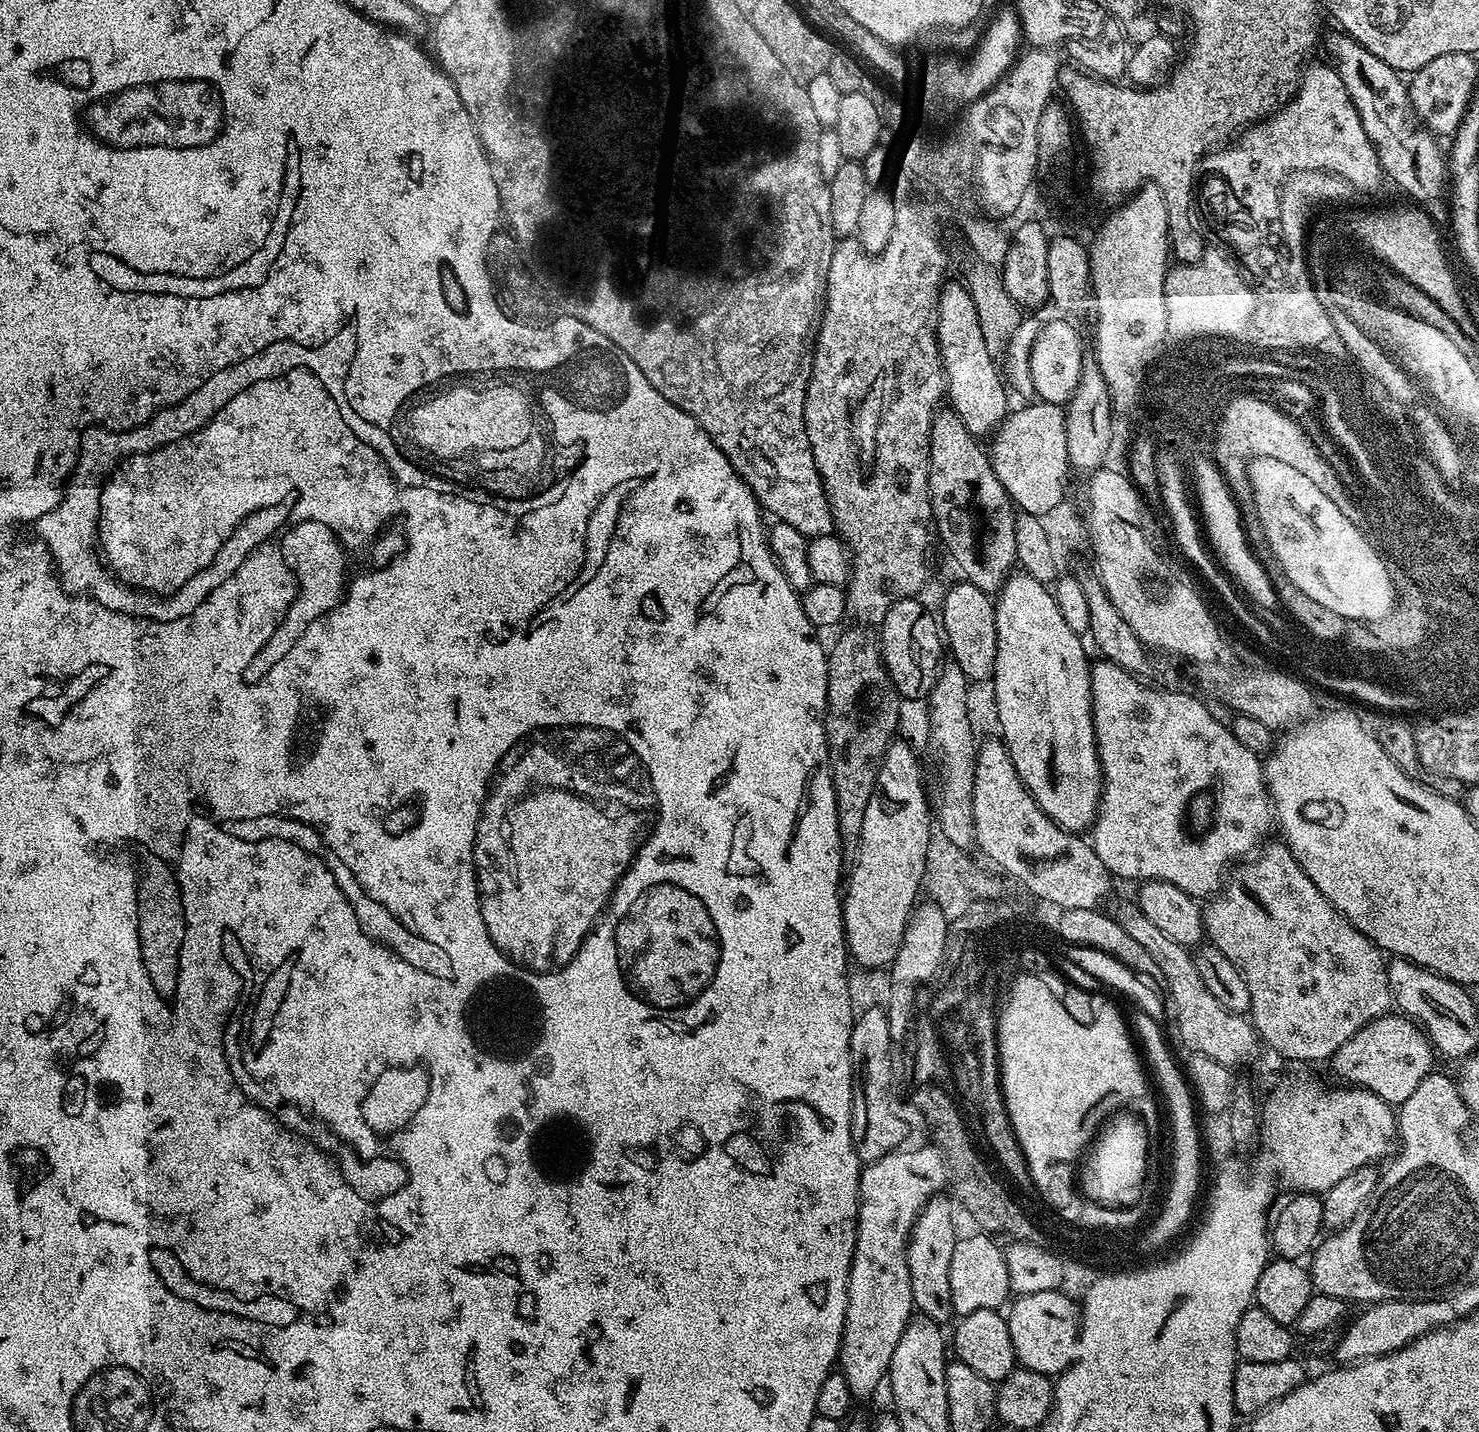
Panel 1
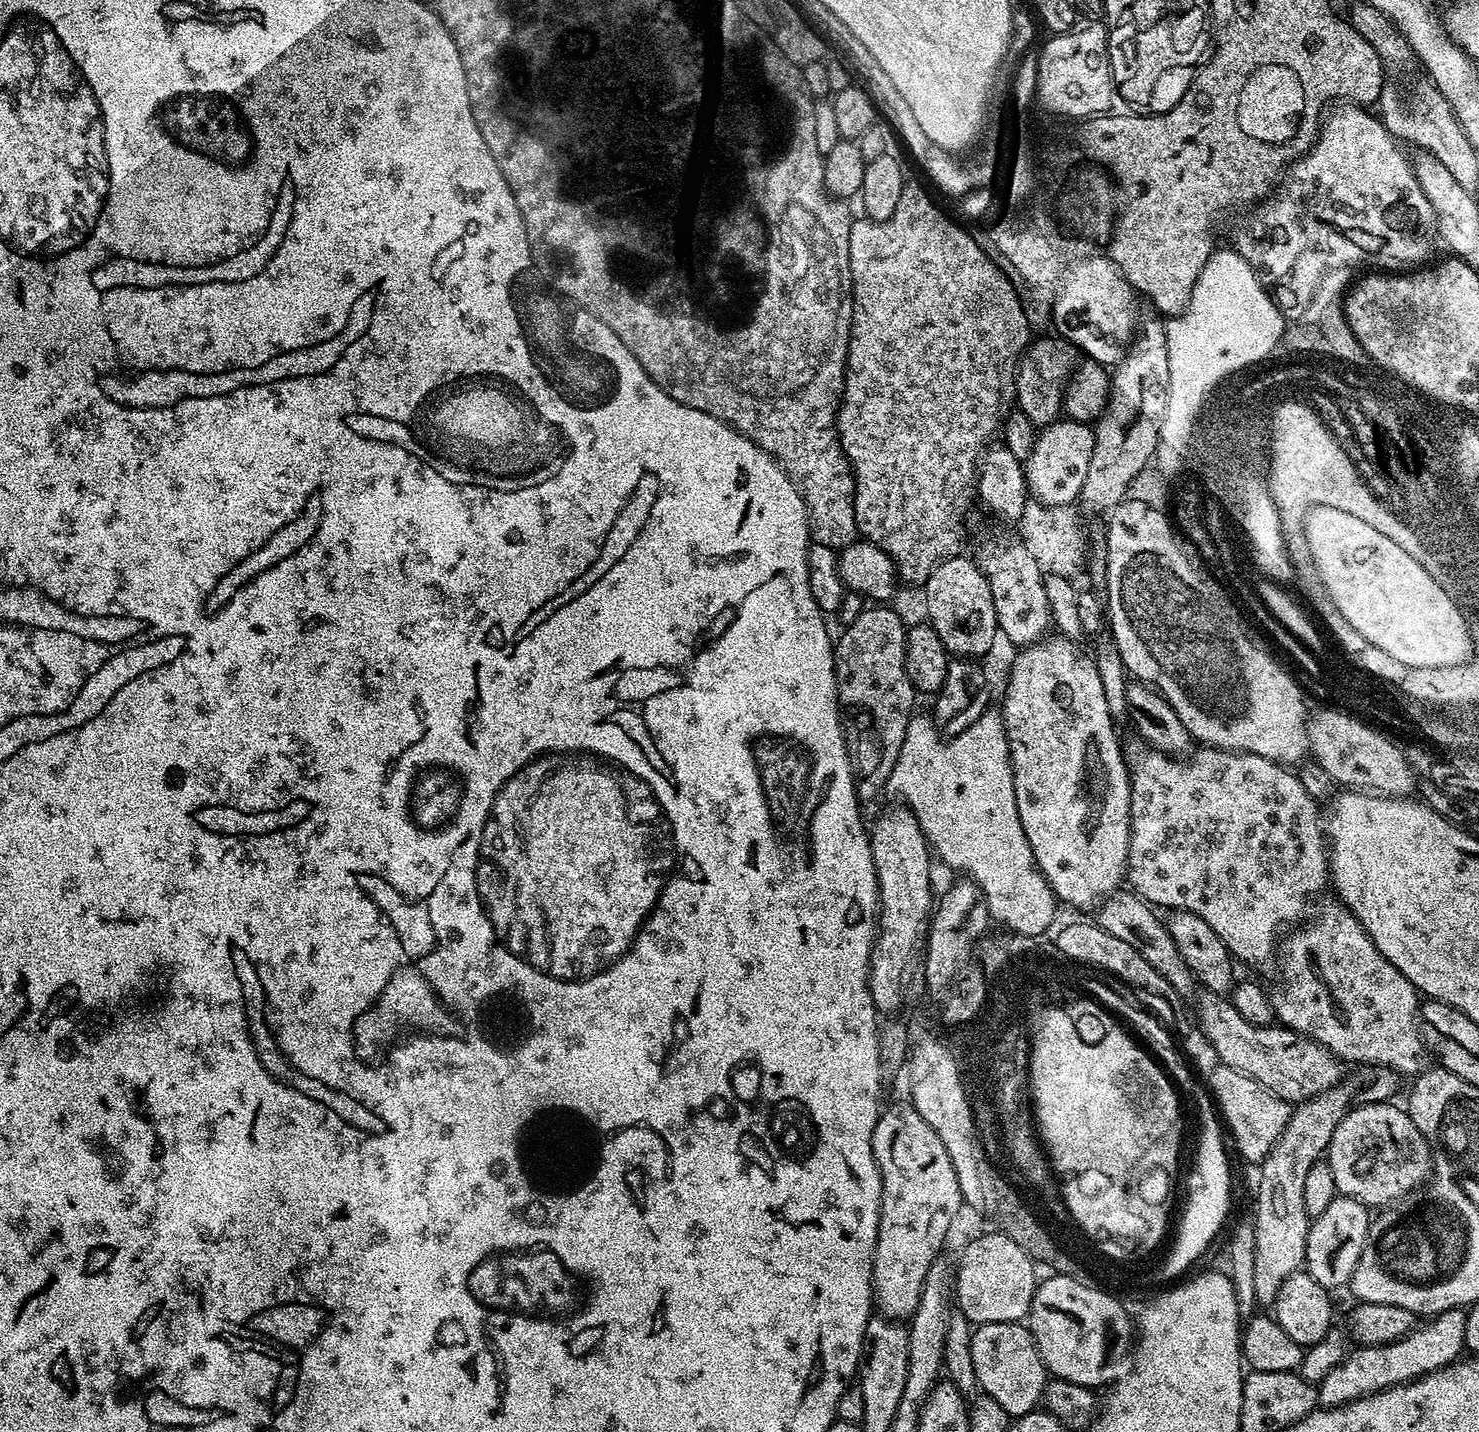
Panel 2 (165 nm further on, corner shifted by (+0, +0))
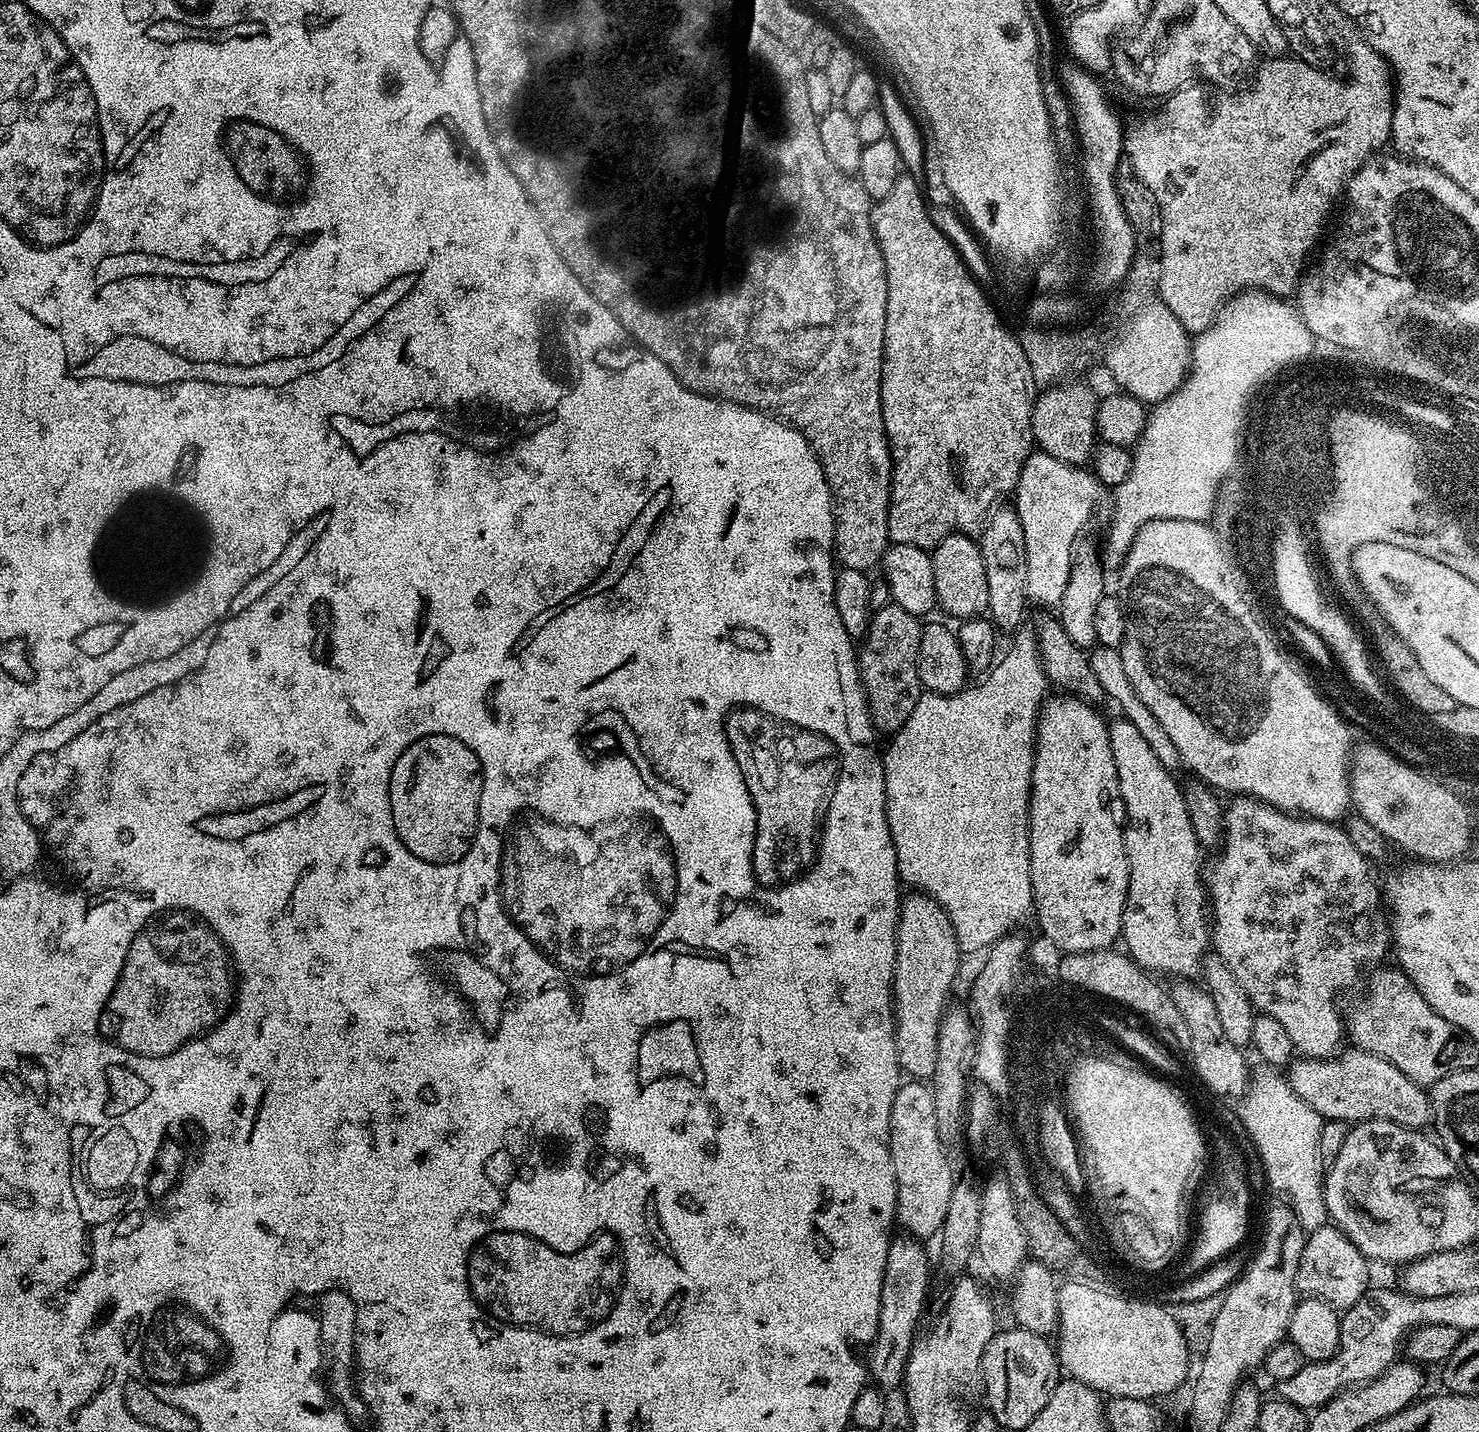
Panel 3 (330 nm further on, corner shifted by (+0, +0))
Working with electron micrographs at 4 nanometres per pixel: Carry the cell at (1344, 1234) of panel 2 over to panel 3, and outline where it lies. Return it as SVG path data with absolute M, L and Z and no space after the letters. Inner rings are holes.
M1325 1224L1309 1233L1305 1239L1295 1275L1295 1286L1301 1295L1322 1299L1333 1308L1343 1310L1353 1305L1368 1290L1368 1267L1367 1257L1357 1250L1344 1232L1335 1225Z

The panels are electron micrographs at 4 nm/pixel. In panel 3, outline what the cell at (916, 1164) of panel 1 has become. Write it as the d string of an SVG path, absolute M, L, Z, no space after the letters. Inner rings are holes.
M912 1078L901 1083L894 1094L894 1106L890 1106L888 1145L896 1179L896 1220L899 1227L901 1224L907 1235L917 1238L935 1237L944 1225L954 1177L952 1164L948 1161L949 1153L938 1138L934 1096L927 1083Z

